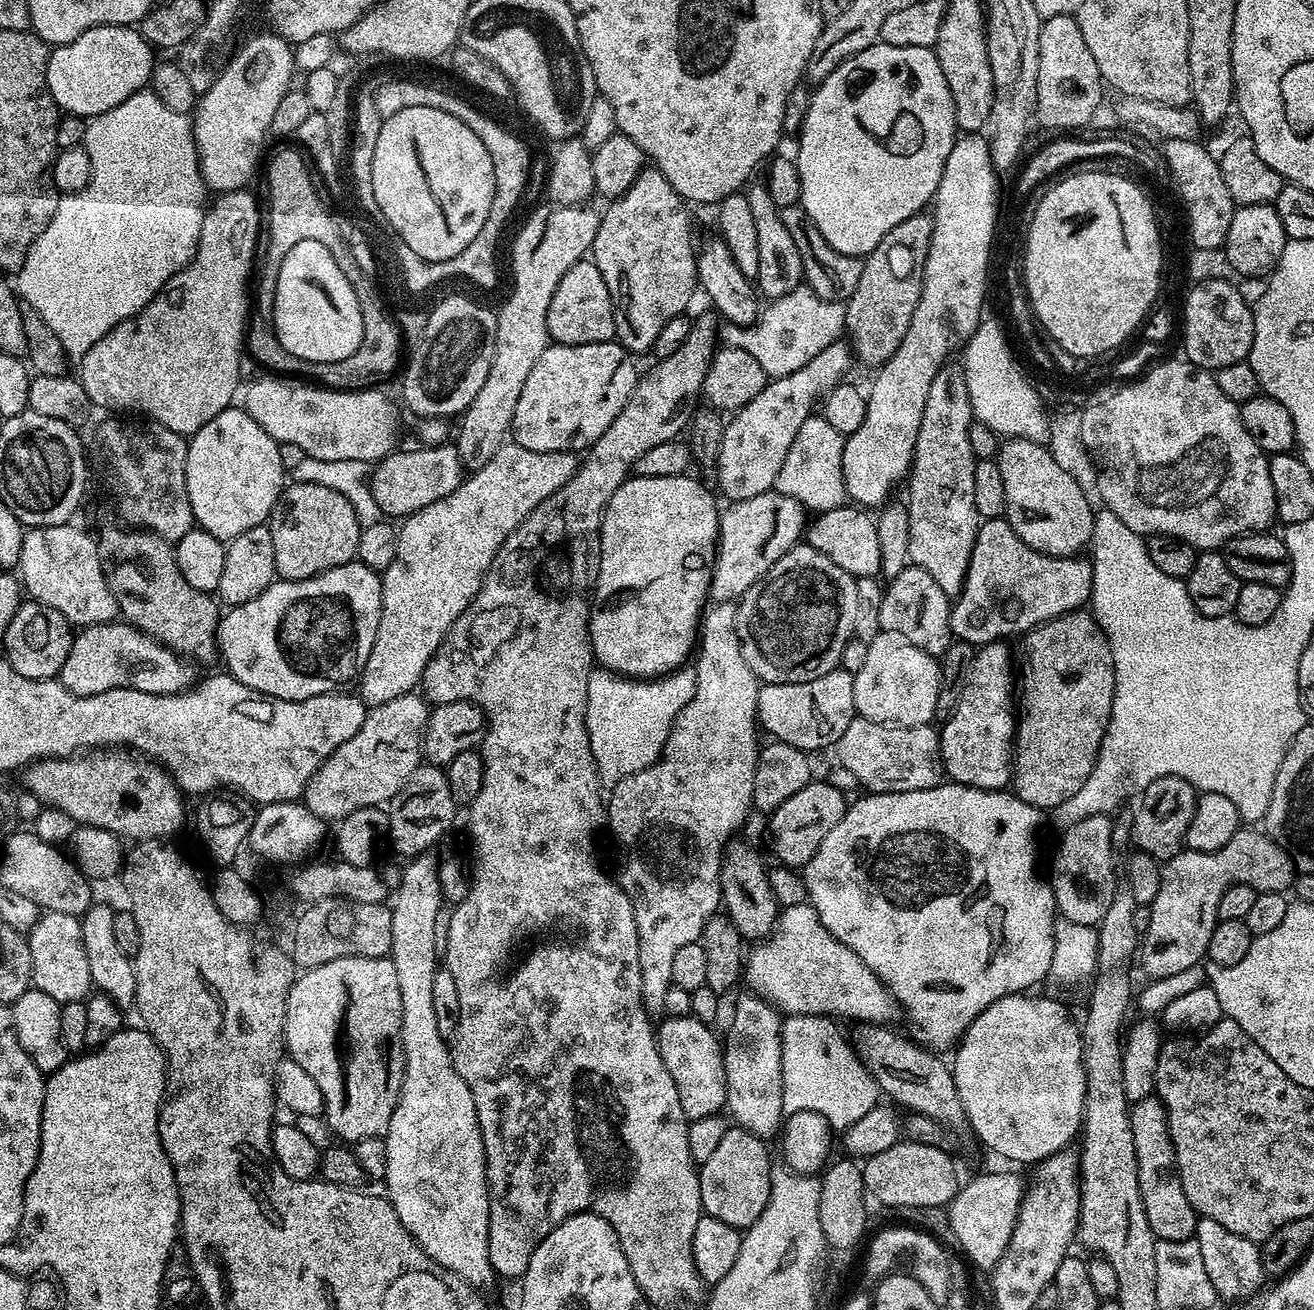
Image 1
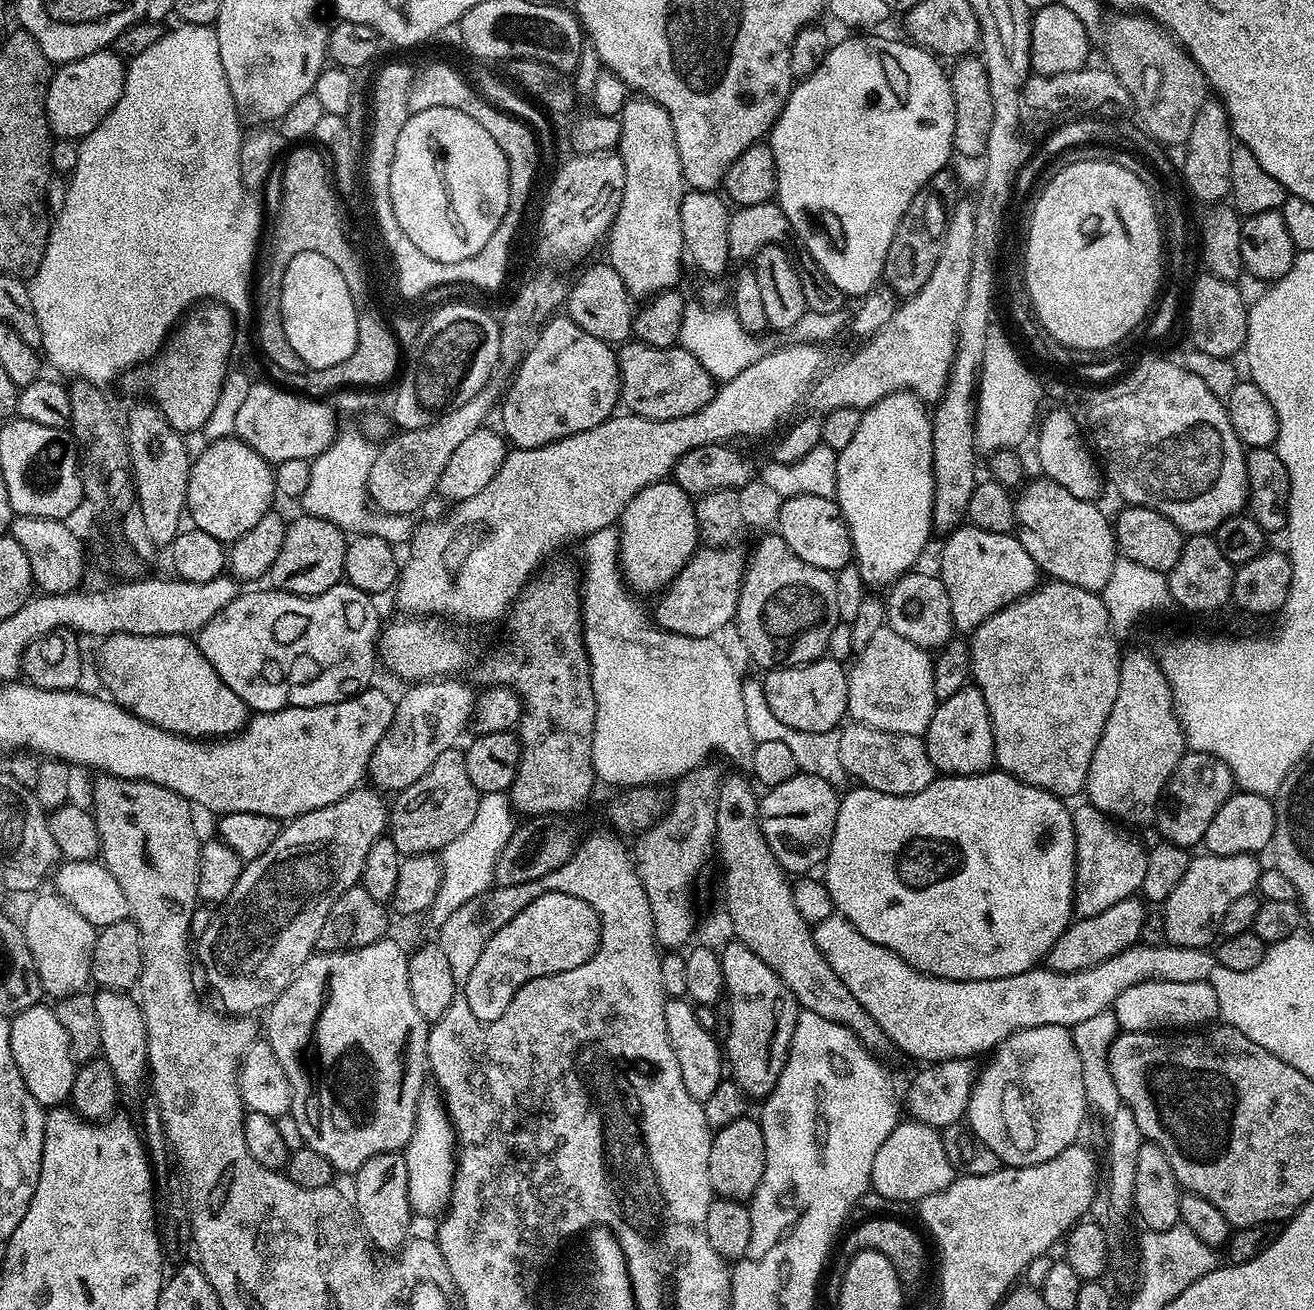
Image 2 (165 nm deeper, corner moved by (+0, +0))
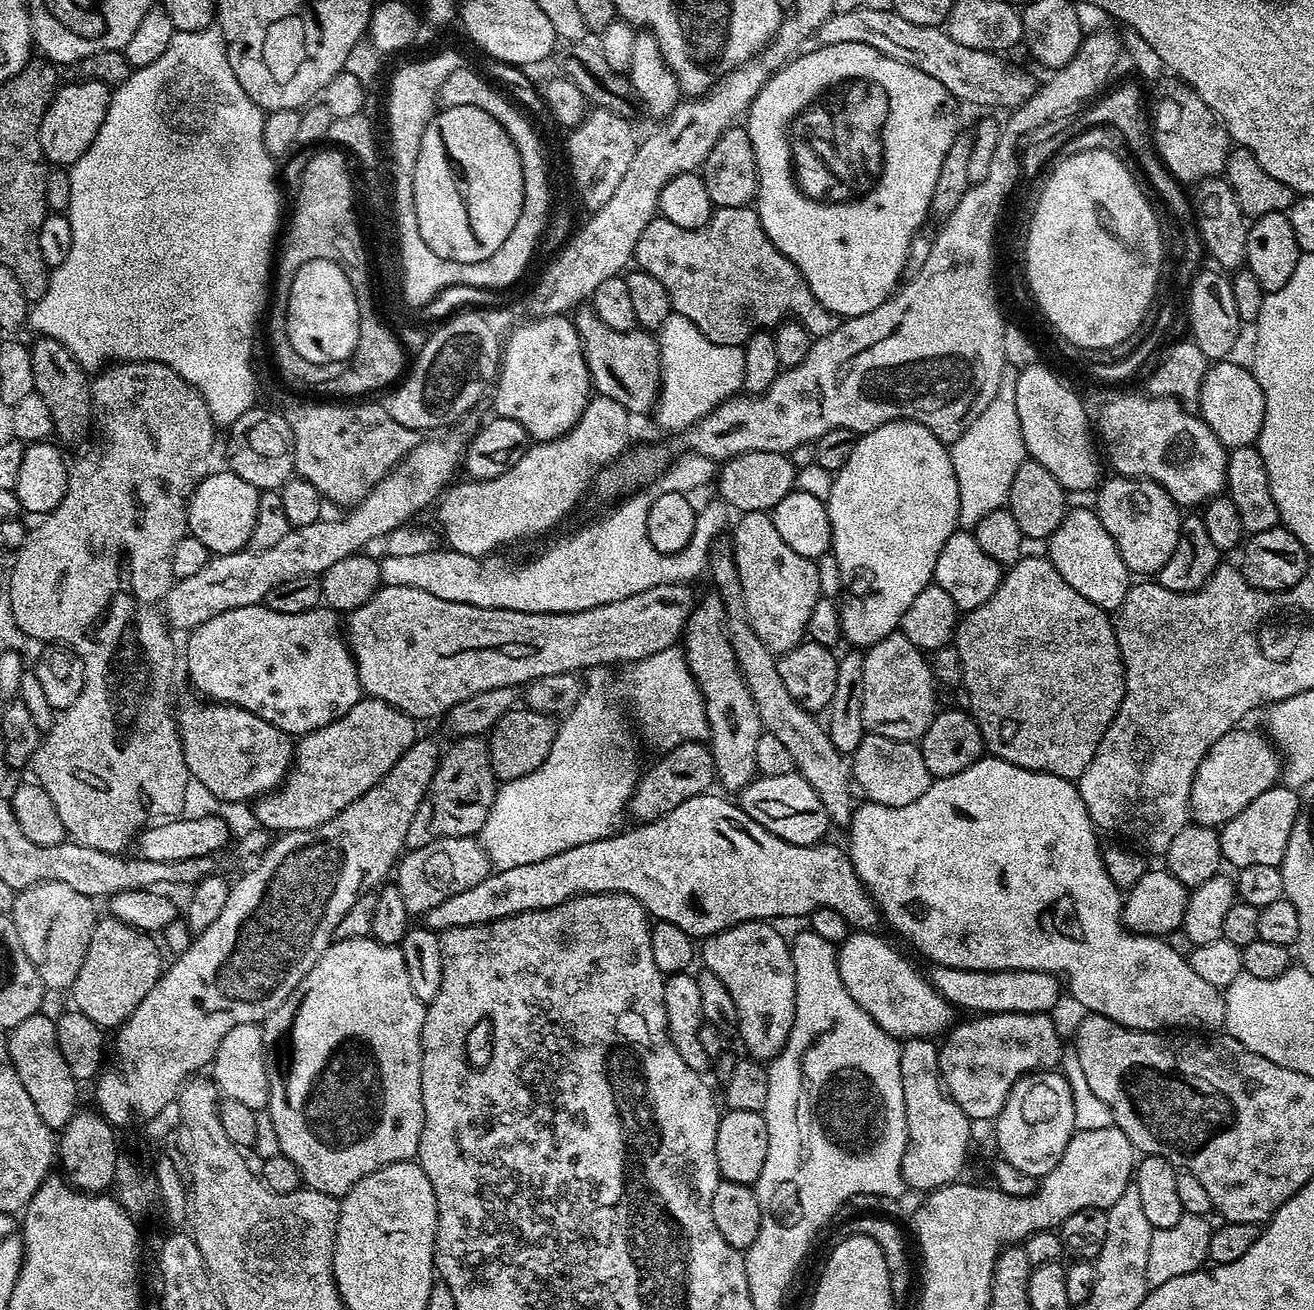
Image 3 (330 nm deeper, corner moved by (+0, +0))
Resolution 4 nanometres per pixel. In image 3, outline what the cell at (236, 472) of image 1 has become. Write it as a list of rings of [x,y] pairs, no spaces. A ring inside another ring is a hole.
[[[231,470],[224,472],[209,471],[204,481],[192,492],[192,499],[188,502],[188,531],[191,536],[198,538],[202,546],[206,546],[209,554],[225,556],[231,552],[242,552],[248,548],[248,539],[254,530],[254,518],[258,518],[258,502],[261,489],[255,488],[246,478],[238,478]]]

